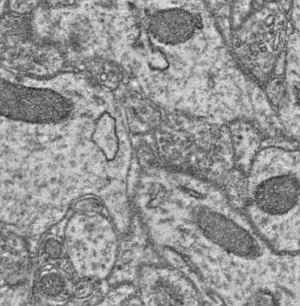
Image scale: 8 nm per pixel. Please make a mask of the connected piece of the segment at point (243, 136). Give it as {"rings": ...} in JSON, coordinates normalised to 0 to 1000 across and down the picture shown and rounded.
{"rings":[[[783,392],[760,412],[780,484],[780,546],[823,572],[850,507],[873,487],[870,431],[847,405],[817,392]]]}

